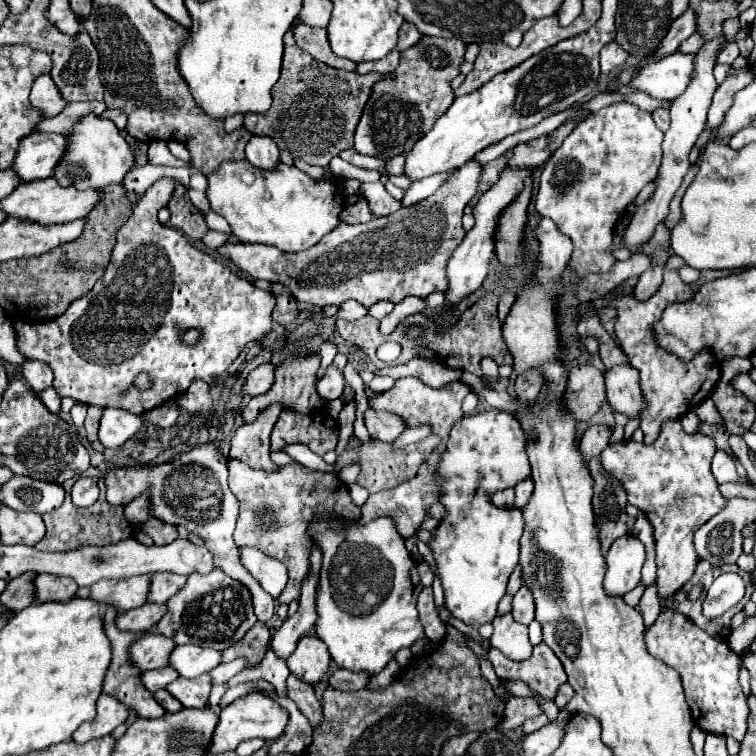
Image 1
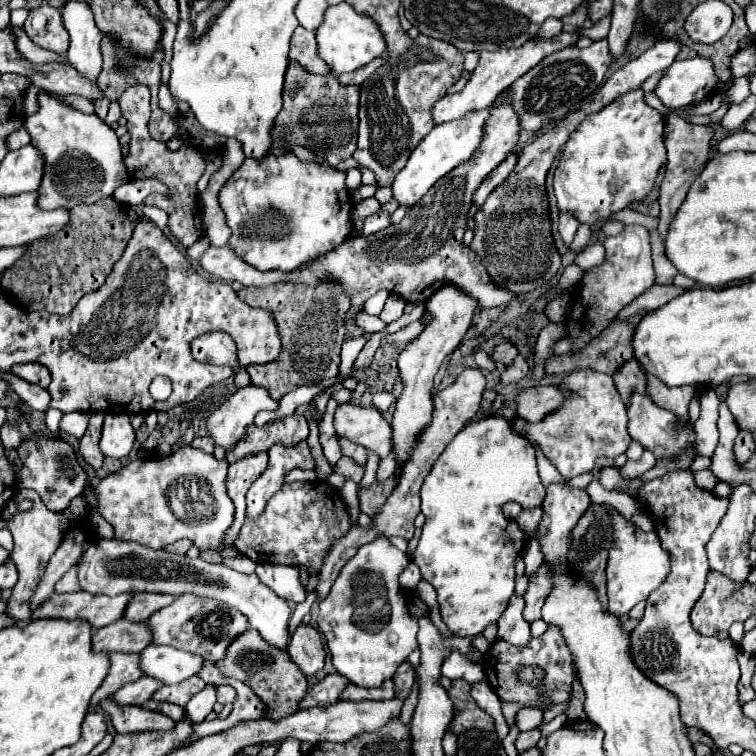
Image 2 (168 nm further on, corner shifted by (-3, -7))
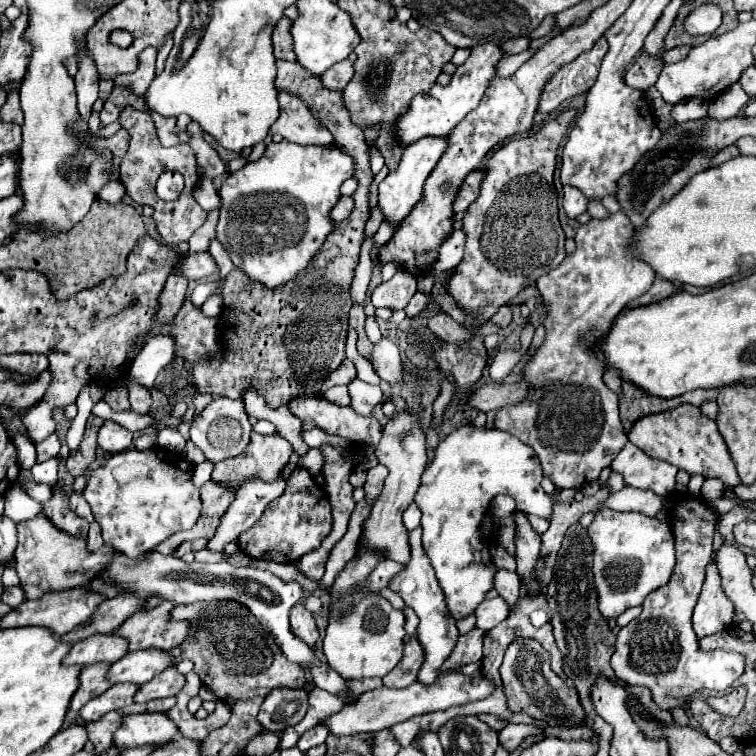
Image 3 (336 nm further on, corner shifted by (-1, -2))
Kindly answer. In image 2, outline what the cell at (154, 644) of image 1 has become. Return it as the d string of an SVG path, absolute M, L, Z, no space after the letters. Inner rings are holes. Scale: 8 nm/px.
M109 654L111 658L111 666L109 666L109 674L103 680L103 686L99 686L99 690L93 694L91 698L91 706L99 706L99 702L103 698L107 698L109 694L117 692L121 686L135 682L141 678L141 670L139 670L139 656L137 654Z

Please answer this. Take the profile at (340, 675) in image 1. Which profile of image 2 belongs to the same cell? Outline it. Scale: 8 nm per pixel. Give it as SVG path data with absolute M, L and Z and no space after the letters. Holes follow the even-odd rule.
M337 672L325 676L319 684L315 684L311 690L307 690L307 694L303 696L303 700L299 700L299 710L307 710L307 708L313 708L313 706L335 704L339 700L341 690L347 684L349 684L349 680L343 678Z

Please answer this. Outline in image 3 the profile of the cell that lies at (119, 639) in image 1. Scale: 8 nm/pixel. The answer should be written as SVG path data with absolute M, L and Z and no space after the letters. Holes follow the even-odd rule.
M141 713L141 715L123 715L121 725L115 731L115 745L131 749L145 743L163 745L175 739L177 725L163 713Z

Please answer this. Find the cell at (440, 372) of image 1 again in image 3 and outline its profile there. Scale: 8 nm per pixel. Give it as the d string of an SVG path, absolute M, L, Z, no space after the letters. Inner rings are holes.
M346 385L331 387L331 389L325 393L325 399L329 399L329 401L333 401L333 403L341 406L349 406L351 401Z

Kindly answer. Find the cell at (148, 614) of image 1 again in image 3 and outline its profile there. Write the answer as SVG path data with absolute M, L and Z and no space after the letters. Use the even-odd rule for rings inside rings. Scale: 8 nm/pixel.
M95 633L91 637L87 637L85 641L79 641L73 645L73 649L69 651L69 655L65 657L65 665L77 663L77 665L91 665L97 661L107 661L113 663L117 659L121 659L127 653L129 641L115 635L115 633Z

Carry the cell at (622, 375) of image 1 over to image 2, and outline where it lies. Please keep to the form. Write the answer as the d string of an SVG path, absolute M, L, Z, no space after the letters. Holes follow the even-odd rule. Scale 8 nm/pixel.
M633 394L631 396L631 406L627 408L627 416L629 416L629 426L627 428L629 428L631 438L635 442L639 442L645 450L653 452L657 460L679 458L691 446L693 446L693 454L695 454L695 430L693 430L691 422L687 420L685 424L679 424L675 420L675 414L655 406L655 402L651 402L651 398L641 396L641 394Z

